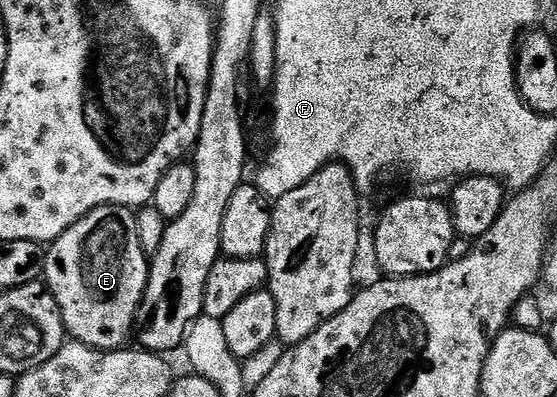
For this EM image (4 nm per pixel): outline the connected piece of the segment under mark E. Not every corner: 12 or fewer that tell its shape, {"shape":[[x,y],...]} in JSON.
{"shape":[[99,207],[53,239],[43,282],[96,351],[133,338],[149,256]]}

